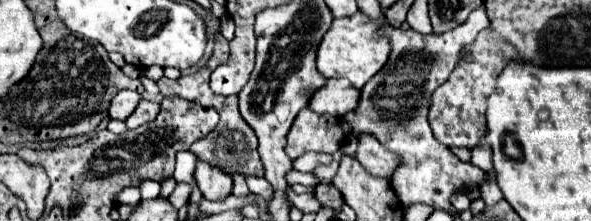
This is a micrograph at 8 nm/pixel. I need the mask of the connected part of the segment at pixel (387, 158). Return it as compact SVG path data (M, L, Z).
M367 134L359 136L355 158L369 174L381 178L391 178L391 172L395 172L395 164L399 164L399 156L395 156L395 152L387 152L387 148L383 148L379 140L375 140L375 136Z

